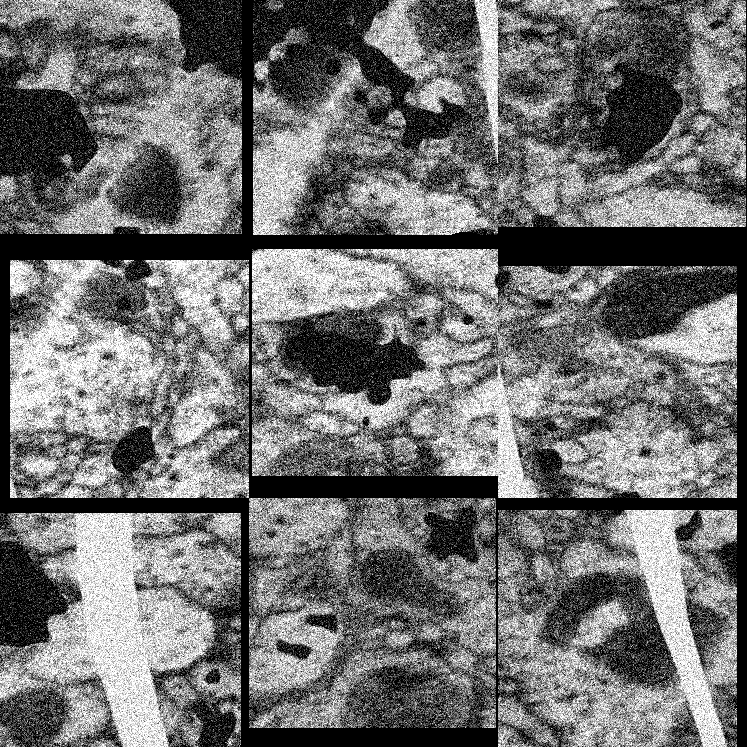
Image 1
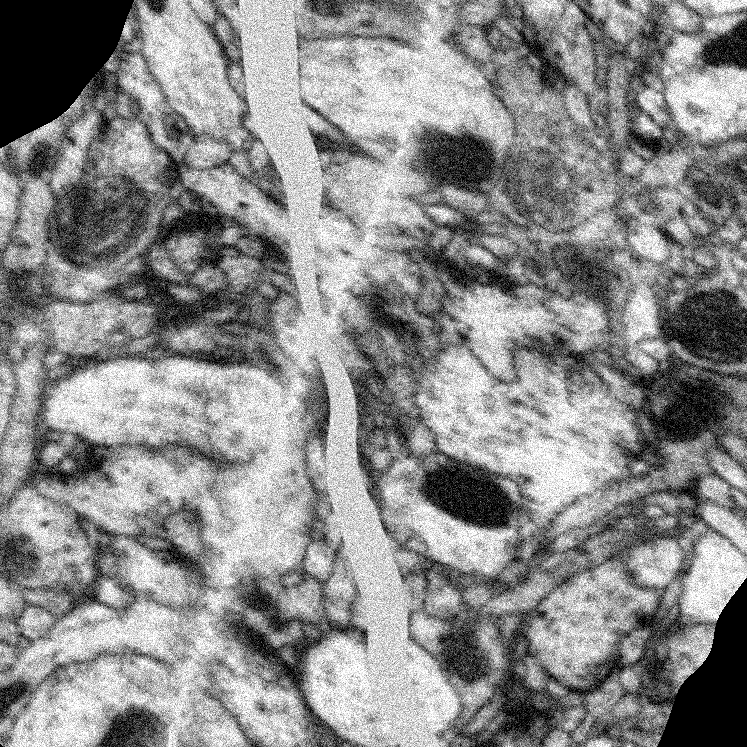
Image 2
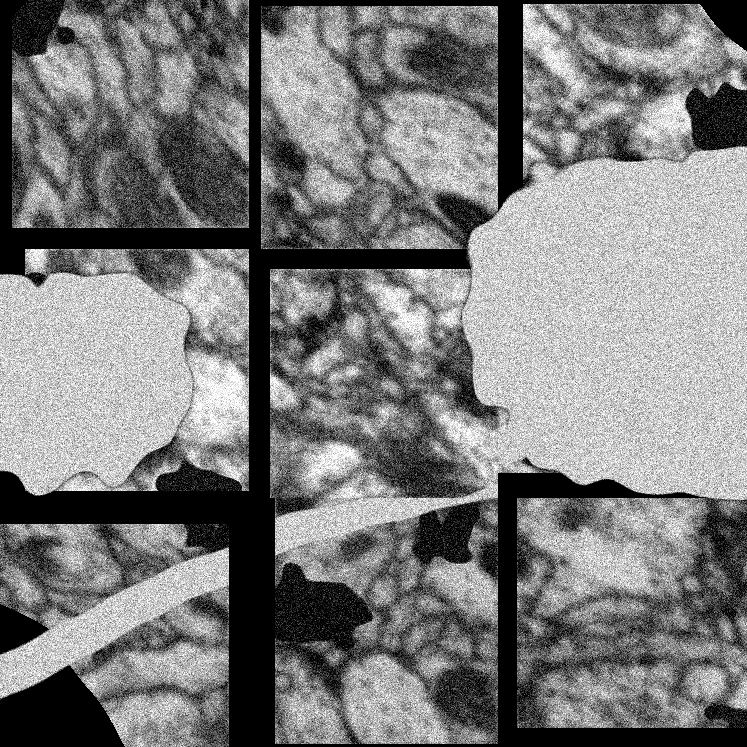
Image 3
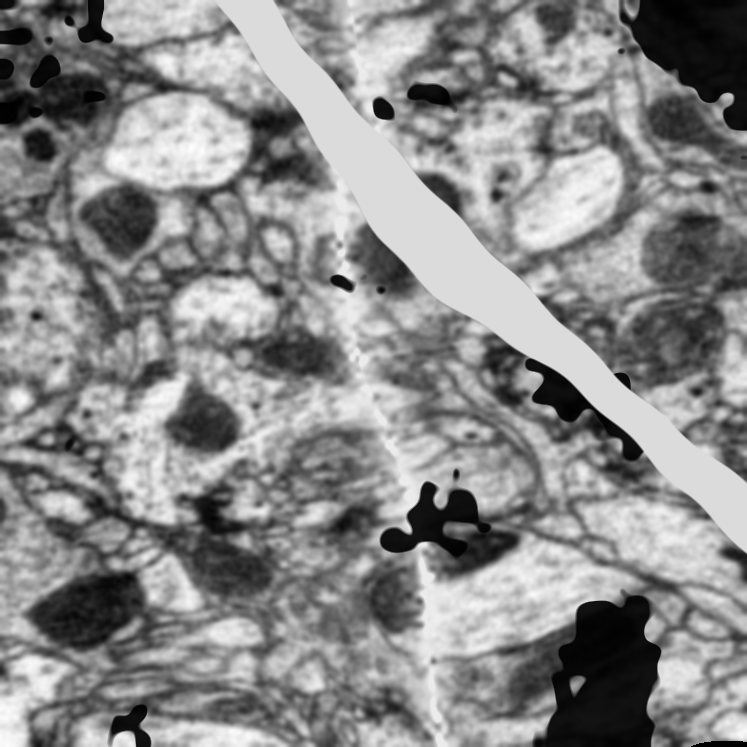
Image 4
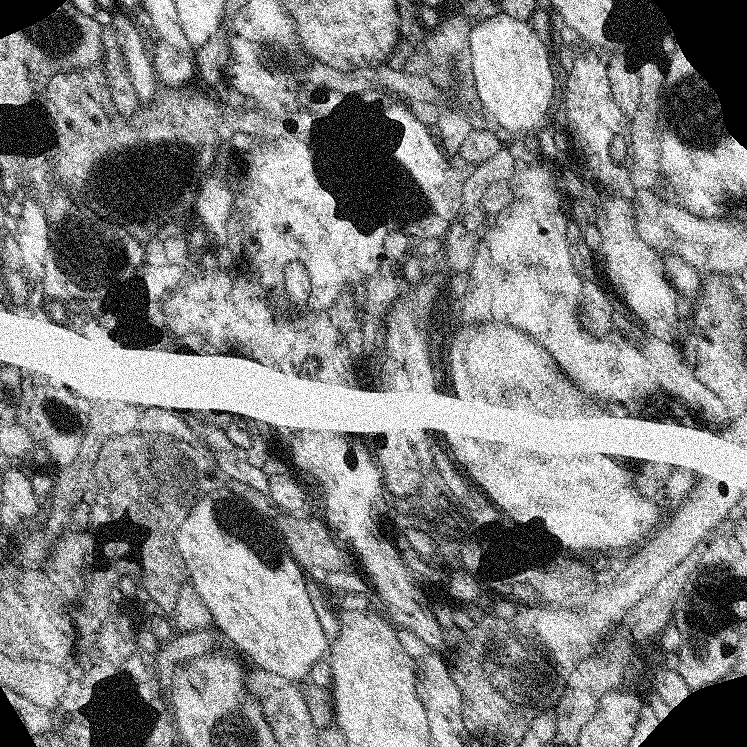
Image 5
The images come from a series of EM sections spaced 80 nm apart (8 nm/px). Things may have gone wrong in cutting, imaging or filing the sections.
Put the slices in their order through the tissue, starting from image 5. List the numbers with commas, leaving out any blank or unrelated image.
5, 2, 3, 4, 1

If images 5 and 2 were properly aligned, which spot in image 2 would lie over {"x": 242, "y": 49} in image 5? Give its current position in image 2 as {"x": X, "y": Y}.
{"x": 660, "y": 537}

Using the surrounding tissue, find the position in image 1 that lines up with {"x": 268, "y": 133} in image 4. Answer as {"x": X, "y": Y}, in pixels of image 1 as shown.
{"x": 222, "y": 624}

